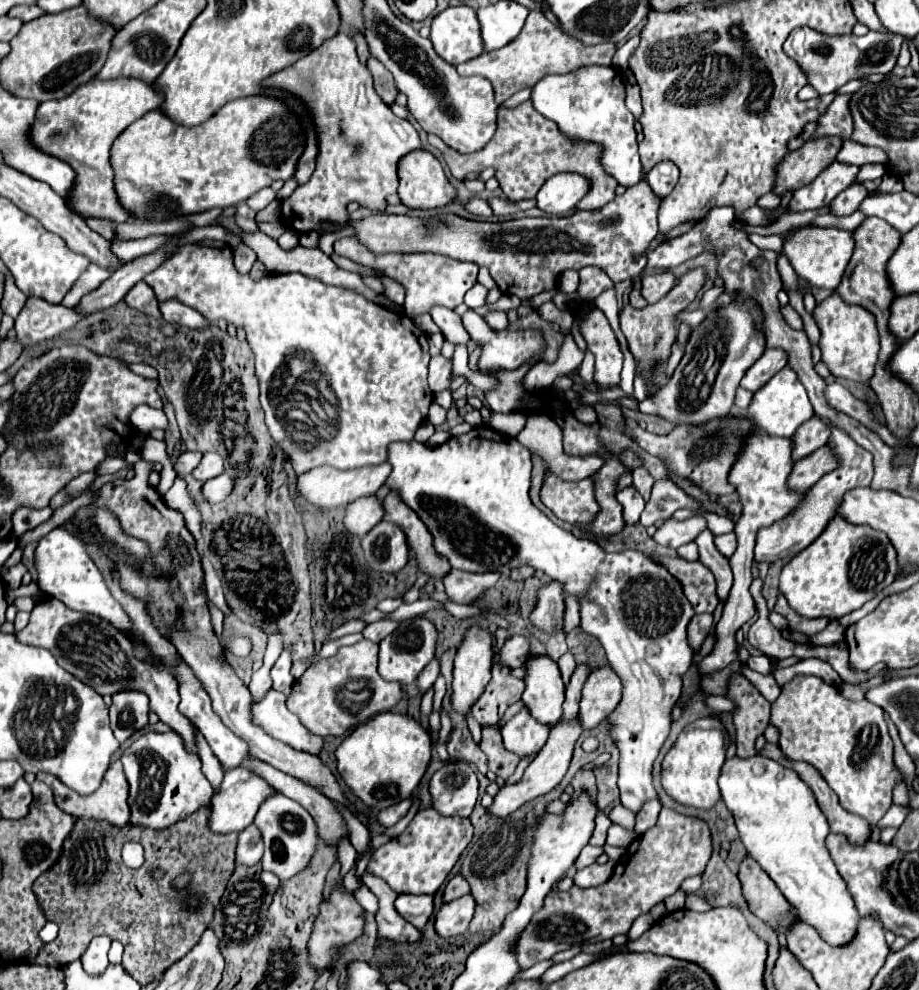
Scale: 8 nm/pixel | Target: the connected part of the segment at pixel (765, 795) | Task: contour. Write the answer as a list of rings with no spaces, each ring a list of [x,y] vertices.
[[[733,756],[724,762],[718,785],[722,799],[735,816],[749,856],[775,880],[801,920],[817,928],[819,936],[833,946],[851,942],[861,916],[845,880],[829,856],[825,846],[829,824],[817,808],[809,786],[795,772],[763,756],[751,756],[749,760]]]

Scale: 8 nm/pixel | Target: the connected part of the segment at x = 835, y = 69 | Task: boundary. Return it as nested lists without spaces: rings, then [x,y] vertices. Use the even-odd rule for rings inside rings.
[[[797,28],[789,34],[789,38],[783,44],[783,50],[787,56],[791,56],[809,76],[811,86],[819,94],[829,94],[847,84],[849,80],[863,78],[869,74],[883,74],[887,76],[899,56],[903,44],[903,34],[895,32],[873,32],[869,30],[865,36],[823,36],[811,28]],[[799,40],[799,44],[795,44]]]

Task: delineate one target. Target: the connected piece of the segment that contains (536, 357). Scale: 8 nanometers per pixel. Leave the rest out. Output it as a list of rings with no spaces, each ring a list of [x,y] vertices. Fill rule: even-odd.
[[[469,310],[463,314],[463,326],[469,332],[471,340],[481,344],[481,356],[479,356],[478,370],[481,374],[497,374],[499,370],[517,370],[517,366],[523,366],[527,362],[537,364],[543,360],[545,340],[539,330],[525,328],[525,330],[493,330],[483,316]]]

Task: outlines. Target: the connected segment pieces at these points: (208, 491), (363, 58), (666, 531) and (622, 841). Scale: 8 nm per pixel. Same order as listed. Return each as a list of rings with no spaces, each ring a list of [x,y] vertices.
[[[225,472],[225,474],[205,482],[203,484],[203,494],[205,494],[205,498],[209,502],[221,502],[221,500],[225,500],[233,492],[233,488],[235,488],[235,478],[231,478]]]
[[[356,34],[353,37],[353,40],[356,43],[356,51],[357,51],[359,60],[361,61],[361,63],[366,65],[367,59],[370,57],[370,53],[369,53],[368,45],[365,41],[364,36],[361,34]]]
[[[695,516],[689,520],[675,520],[675,518],[667,518],[663,522],[661,528],[657,528],[653,540],[661,546],[669,546],[669,548],[679,548],[683,544],[689,544],[697,538],[699,532],[707,530],[705,518]]]
[[[613,824],[609,828],[609,834],[607,834],[607,844],[609,846],[627,846],[635,838],[637,838],[635,830],[627,830],[627,828],[619,826],[619,824]]]

